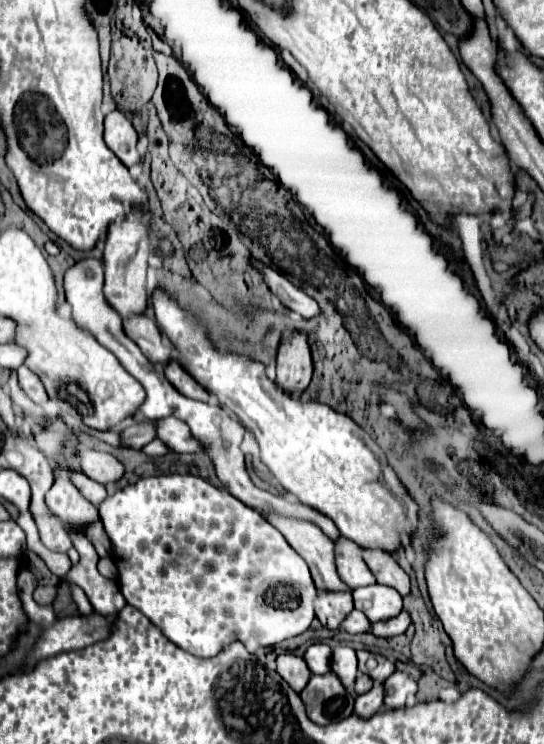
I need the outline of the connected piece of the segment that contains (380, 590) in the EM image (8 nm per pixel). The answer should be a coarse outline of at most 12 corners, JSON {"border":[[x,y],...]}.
{"border":[[372,584],[354,590],[354,608],[370,622],[402,612],[394,588]]}

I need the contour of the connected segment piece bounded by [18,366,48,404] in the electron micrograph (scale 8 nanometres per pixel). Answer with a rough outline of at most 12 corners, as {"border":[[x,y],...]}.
{"border":[[24,366],[18,368],[18,382],[34,402],[48,400],[38,376]]}

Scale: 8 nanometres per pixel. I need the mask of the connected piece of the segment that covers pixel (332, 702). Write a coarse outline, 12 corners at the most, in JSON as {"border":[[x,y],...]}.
{"border":[[334,672],[314,674],[300,692],[316,724],[348,718],[354,698]]}

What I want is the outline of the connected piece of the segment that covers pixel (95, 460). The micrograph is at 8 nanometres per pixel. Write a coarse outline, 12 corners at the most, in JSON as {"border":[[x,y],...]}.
{"border":[[78,450],[80,470],[100,484],[120,480],[124,466],[104,452]]}

